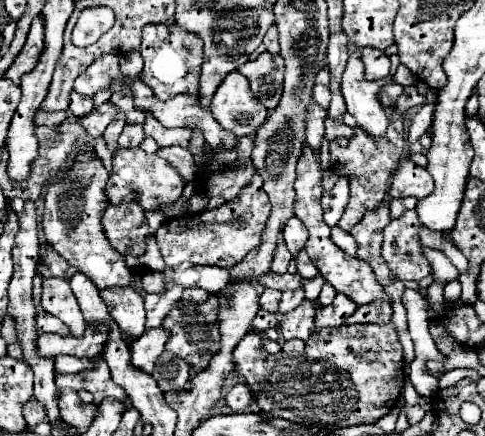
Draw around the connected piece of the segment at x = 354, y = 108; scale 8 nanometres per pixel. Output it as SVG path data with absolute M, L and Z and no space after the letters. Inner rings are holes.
M358 53L350 55L346 71L342 75L342 95L348 107L348 113L356 119L358 127L364 129L370 137L380 139L388 129L388 115L378 101L376 93L384 81L366 81L364 65Z

